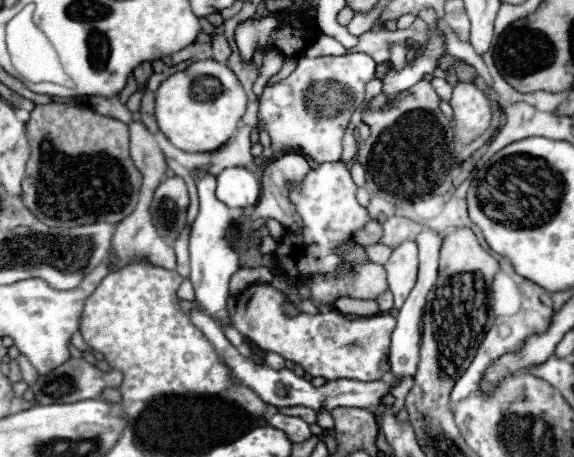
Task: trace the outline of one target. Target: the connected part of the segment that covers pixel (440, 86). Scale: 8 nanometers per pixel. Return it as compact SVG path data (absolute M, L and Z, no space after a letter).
M433 78L433 88L435 88L435 92L439 94L439 98L441 100L451 100L451 92L453 92L453 86L447 82L447 80L441 80L441 78Z

